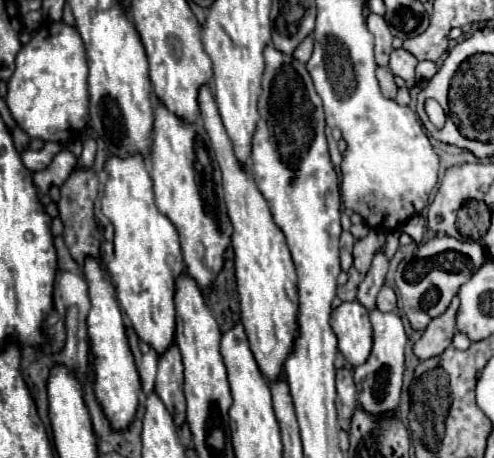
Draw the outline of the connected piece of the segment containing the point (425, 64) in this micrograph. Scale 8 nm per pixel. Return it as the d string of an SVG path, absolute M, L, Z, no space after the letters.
M420 61L416 67L416 79L418 81L430 81L436 71L438 71L438 65L434 61Z

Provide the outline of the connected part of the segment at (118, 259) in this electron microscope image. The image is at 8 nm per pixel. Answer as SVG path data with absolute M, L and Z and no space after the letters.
M140 153L126 159L110 155L106 161L108 181L102 199L102 213L114 225L114 259L108 263L108 273L118 291L118 303L130 319L136 335L148 343L158 355L162 355L172 343L176 333L174 291L176 277L184 271L180 241L176 227L156 211L152 195L152 179L146 169L146 161Z

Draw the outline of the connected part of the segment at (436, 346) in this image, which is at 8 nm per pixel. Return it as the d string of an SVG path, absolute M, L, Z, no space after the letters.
M456 295L450 307L440 317L430 321L422 337L414 343L414 353L418 359L430 359L432 355L440 355L444 349L452 345L452 337L458 333L458 327L456 327L458 307L460 307L460 301Z

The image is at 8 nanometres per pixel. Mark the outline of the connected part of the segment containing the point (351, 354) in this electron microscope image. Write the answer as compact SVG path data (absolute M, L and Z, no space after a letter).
M356 301L342 303L332 311L330 327L338 337L340 353L354 365L362 365L372 349L372 325L368 309Z

